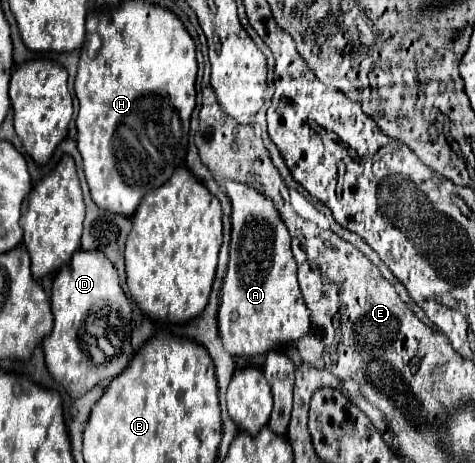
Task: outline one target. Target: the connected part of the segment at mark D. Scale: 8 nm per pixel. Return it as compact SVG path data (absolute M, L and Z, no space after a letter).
M78 249L70 263L62 267L52 283L52 313L54 329L42 339L42 349L46 357L46 367L50 375L68 391L72 399L82 397L86 391L102 383L104 379L114 379L132 361L134 351L130 345L132 337L132 307L122 291L116 267L102 255L102 251L82 251Z

